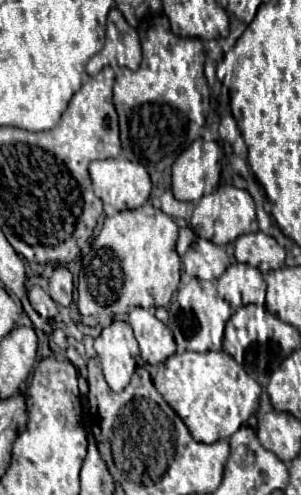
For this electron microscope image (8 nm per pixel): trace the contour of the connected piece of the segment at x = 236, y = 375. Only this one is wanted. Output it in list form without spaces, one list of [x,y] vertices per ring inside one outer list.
[[[225,351],[175,353],[159,369],[153,383],[199,443],[229,439],[257,411],[261,395],[261,385]]]

